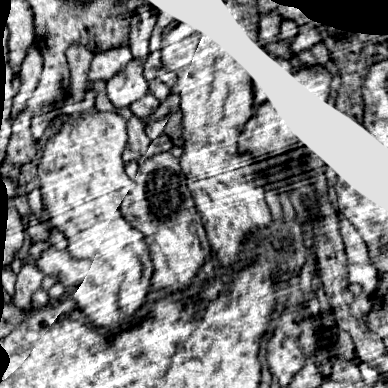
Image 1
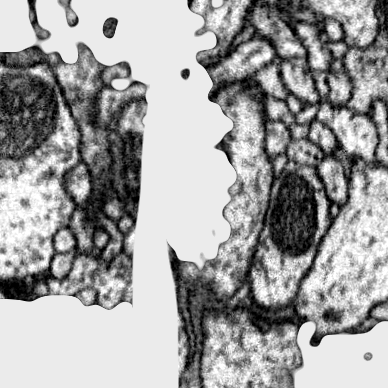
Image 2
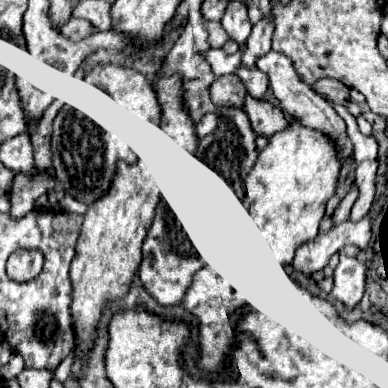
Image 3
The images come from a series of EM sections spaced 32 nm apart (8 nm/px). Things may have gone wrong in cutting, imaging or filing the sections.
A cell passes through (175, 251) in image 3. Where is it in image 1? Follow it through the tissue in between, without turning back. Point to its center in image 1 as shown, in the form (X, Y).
(158, 204)

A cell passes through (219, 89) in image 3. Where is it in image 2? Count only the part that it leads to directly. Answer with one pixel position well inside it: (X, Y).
(303, 151)

